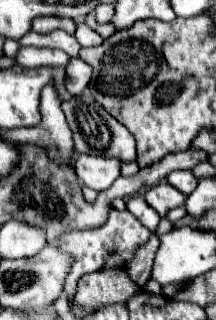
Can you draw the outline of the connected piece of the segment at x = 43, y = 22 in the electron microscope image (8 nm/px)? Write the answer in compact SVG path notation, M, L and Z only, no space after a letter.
M41 16L41 18L35 18L33 20L33 30L37 34L49 34L53 30L65 30L69 34L75 32L75 22L69 20L69 18L47 18L47 16Z

